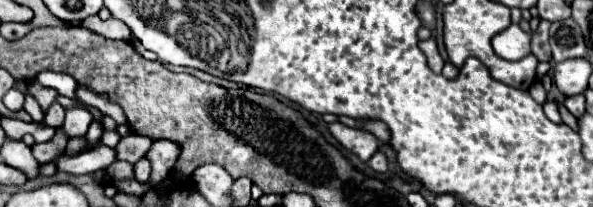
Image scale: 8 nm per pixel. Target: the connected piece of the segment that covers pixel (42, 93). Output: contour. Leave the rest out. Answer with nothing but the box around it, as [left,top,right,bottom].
[28,83,58,113]

